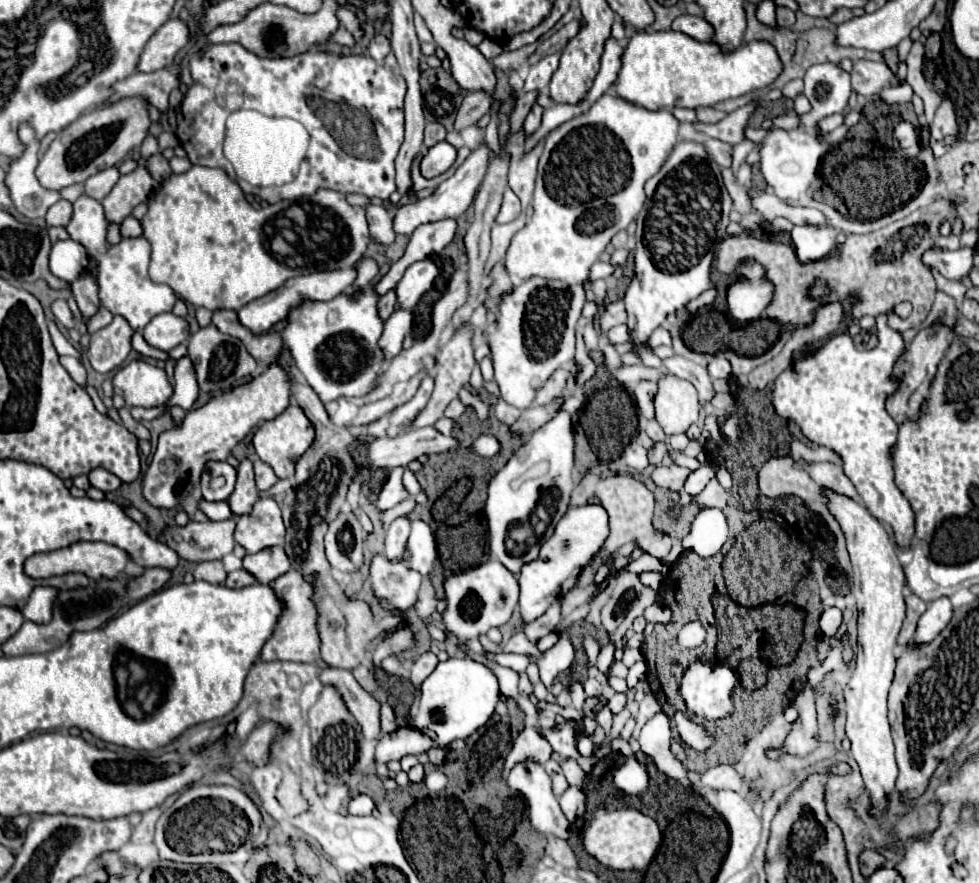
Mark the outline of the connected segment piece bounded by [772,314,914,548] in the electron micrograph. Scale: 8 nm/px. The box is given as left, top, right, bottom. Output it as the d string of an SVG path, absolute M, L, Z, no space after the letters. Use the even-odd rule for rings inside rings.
M886 314L878 316L876 324L878 324L878 346L872 350L860 352L854 346L854 340L850 334L838 334L838 336L832 336L826 344L822 344L816 352L794 360L791 366L776 378L776 384L772 390L772 406L780 418L796 422L800 426L802 434L810 442L832 448L834 452L838 452L842 456L844 474L856 486L866 508L872 512L874 518L878 518L880 522L884 522L892 528L898 546L908 548L912 542L912 536L914 536L914 512L910 508L910 502L902 496L902 492L894 484L890 450L896 446L898 424L890 418L890 414L884 408L886 400L900 386L900 380L896 380L892 376L892 370L894 370L896 360L906 352L906 342L900 332L896 332L888 326Z

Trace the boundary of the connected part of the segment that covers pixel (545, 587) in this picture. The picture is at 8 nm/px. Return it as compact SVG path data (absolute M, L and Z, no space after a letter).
M586 504L578 508L568 508L566 516L556 524L554 534L546 544L542 544L538 560L532 560L530 564L524 564L518 576L520 582L520 614L524 622L532 622L538 616L542 616L550 604L564 594L568 594L582 572L586 564L600 552L600 548L606 542L606 536L610 534L608 528L608 514L600 504Z

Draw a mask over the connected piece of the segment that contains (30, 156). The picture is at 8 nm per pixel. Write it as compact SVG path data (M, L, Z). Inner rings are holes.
M22 124L18 130L20 140L26 144L26 152L10 162L10 170L6 174L6 184L10 188L14 206L20 214L28 218L42 218L46 210L56 204L62 196L60 192L46 190L40 186L38 178L34 176L34 170L38 166L38 152L40 152L40 140L34 136L34 130L28 124Z

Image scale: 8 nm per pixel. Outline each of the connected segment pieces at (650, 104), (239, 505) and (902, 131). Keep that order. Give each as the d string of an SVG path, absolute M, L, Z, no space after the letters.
M640 32L630 38L622 54L622 70L614 84L614 92L648 110L714 106L772 86L782 74L782 68L776 48L766 40L752 40L724 54L716 42L700 42L682 32Z
M242 460L238 466L238 480L236 480L236 488L232 492L232 496L228 498L230 510L232 514L244 516L250 512L250 508L256 504L258 500L258 488L254 484L254 470L252 470L252 462L250 460Z
M900 120L900 122L896 124L894 134L896 134L896 140L900 142L900 146L912 146L912 144L918 140L916 128L914 128L910 122L904 122L904 120Z

